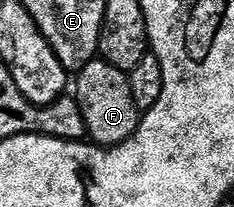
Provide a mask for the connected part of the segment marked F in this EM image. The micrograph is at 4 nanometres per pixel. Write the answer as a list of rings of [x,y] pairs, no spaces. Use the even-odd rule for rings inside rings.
[[[95,58],[81,69],[80,74],[85,79],[84,98],[81,97],[80,102],[91,141],[105,148],[127,142],[139,130],[142,121],[142,111],[134,98],[129,73],[114,68],[102,58]]]

